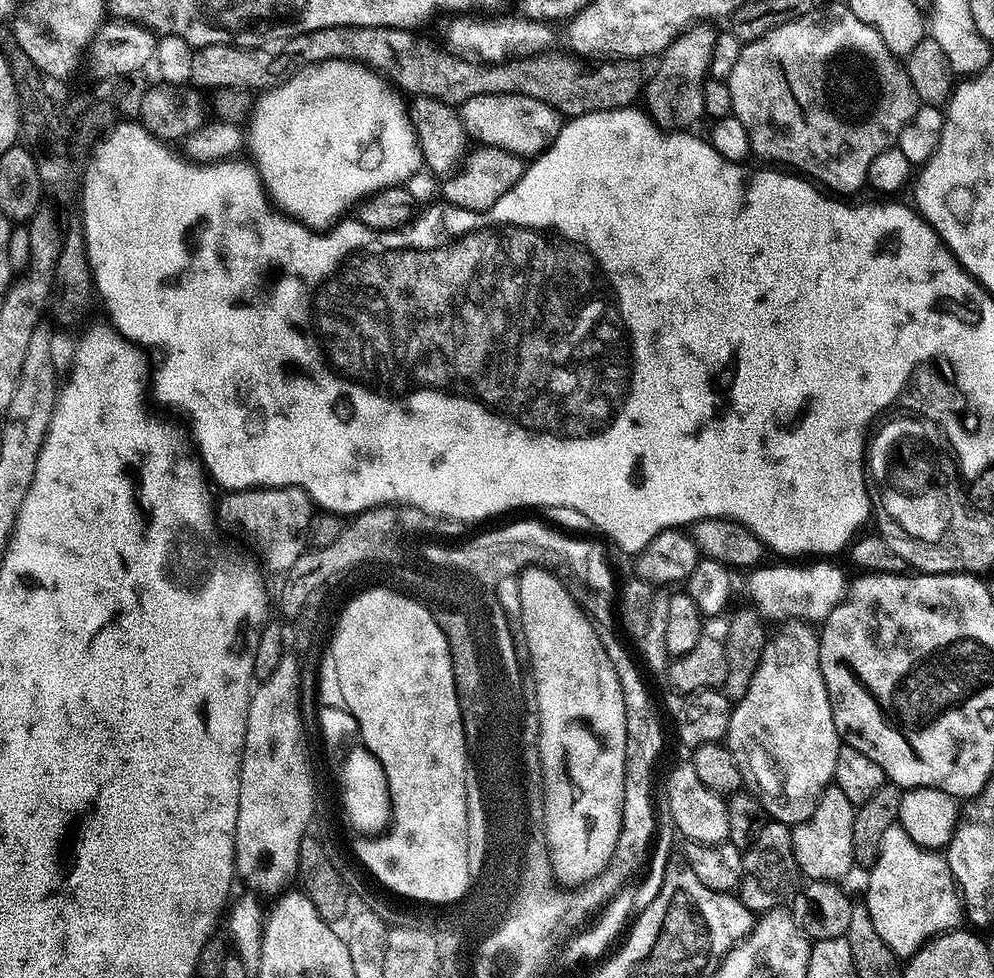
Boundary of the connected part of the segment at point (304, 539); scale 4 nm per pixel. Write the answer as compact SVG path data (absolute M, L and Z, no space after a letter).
M249 488L228 490L223 495L218 500L219 519L221 516L226 523L237 524L253 536L267 565L276 565L284 574L309 547L314 505L303 488Z

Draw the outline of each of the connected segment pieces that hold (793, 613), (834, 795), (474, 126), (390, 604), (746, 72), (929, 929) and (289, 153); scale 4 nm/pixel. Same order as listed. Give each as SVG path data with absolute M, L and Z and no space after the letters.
M776 562L773 568L757 567L749 571L748 596L765 621L779 622L822 622L844 600L846 579L844 572L832 562L808 562L803 568L800 562Z
M830 786L820 795L818 806L810 818L792 828L794 842L794 858L796 867L801 873L805 872L808 880L843 881L843 876L854 868L854 818L856 808L842 794L842 790Z
M478 94L459 105L458 111L473 141L490 148L501 148L521 158L535 158L547 150L562 127L559 112L526 94Z
M372 592L352 602L348 608L348 616L342 617L340 633L334 636L334 652L330 664L331 667L336 667L334 679L342 686L339 699L343 707L357 720L359 739L364 740L368 752L382 766L391 800L390 827L383 833L379 842L368 839L364 844L360 844L360 856L364 856L367 864L372 864L380 880L388 880L391 890L400 888L400 892L408 892L408 896L428 896L428 900L452 900L452 896L460 896L460 892L464 892L464 880L468 880L464 872L464 788L460 788L460 768L464 768L467 746L456 698L451 652L448 649L446 634L439 629L438 623L434 622L431 614L415 608L409 600L390 598L389 592Z
M844 2L828 4L825 8L813 6L810 14L802 14L802 18L794 18L794 22L786 22L786 26L778 26L770 30L762 34L762 38L747 41L741 47L738 62L734 62L734 70L730 70L726 83L730 90L732 115L738 118L738 122L742 122L742 126L746 126L752 152L760 155L764 160L773 160L776 163L773 165L787 166L811 178L817 185L823 186L832 194L856 192L860 187L863 189L868 183L870 162L874 162L874 158L878 158L882 150L896 147L896 140L902 134L902 126L906 126L906 122L914 118L914 114L921 106L918 94L914 90L914 82L910 82L907 67L888 49L886 42L882 42L882 34L878 34L874 26L866 26L866 22L862 22L862 18L857 18Z
M894 826L882 834L882 846L872 865L868 876L868 913L874 922L874 930L882 937L882 942L894 950L894 954L901 958L912 956L923 944L927 944L934 936L942 932L951 932L961 927L965 919L964 902L960 898L960 889L956 886L956 880L947 859L939 851L923 848L906 834L906 830Z
M327 60L326 62L322 62L321 64L312 64L308 68L303 68L300 72L296 72L291 76L289 80L286 82L282 82L277 88L270 88L264 91L261 91L259 95L255 97L252 110L250 113L250 119L246 124L246 144L252 147L252 157L250 157L251 163L254 165L256 173L260 175L260 180L264 183L264 191L268 193L269 201L279 211L283 212L285 216L292 217L293 220L300 221L301 224L304 224L306 227L311 228L313 230L327 230L333 225L337 223L345 215L344 212L347 208L355 209L357 205L359 205L360 201L367 200L368 197L373 196L375 192L381 192L384 188L395 188L397 186L404 186L409 183L408 179L411 178L412 175L415 174L416 171L421 171L422 168L422 157L420 155L420 144L416 140L416 129L412 126L412 118L410 115L409 105L404 104L405 97L401 95L399 91L384 76L380 74L378 71L373 71L371 68L368 68L365 64L357 64L354 60Z

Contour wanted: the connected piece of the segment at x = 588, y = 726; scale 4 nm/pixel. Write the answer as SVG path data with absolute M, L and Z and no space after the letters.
M529 567L519 573L521 610L519 631L528 647L527 663L532 666L536 683L541 774L544 781L545 837L550 842L550 855L555 861L558 878L576 880L599 875L612 851L612 840L618 840L623 825L624 763L626 762L626 711L618 674L599 640L593 623L580 601L554 572Z

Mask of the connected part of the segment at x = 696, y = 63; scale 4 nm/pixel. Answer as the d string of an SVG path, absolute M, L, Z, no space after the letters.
M697 22L692 27L681 32L679 38L671 46L665 48L659 57L660 65L652 77L647 77L646 87L642 92L643 103L653 122L665 130L688 130L702 120L702 86L709 79L708 67L710 54L714 54L714 42L718 35L717 29L712 29L711 23Z

